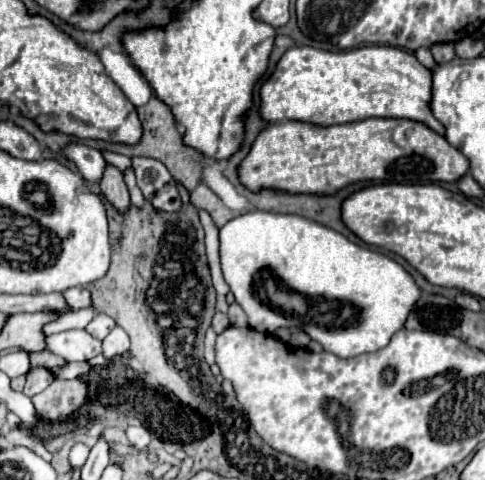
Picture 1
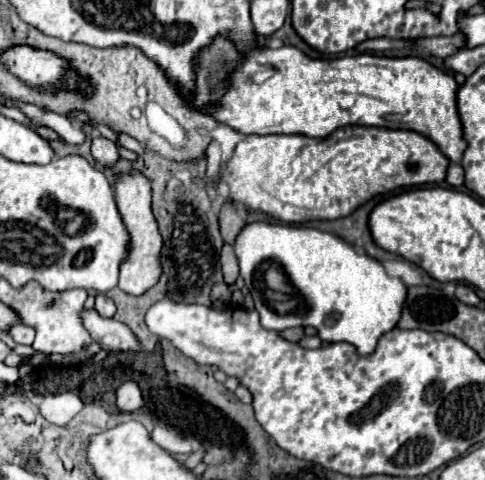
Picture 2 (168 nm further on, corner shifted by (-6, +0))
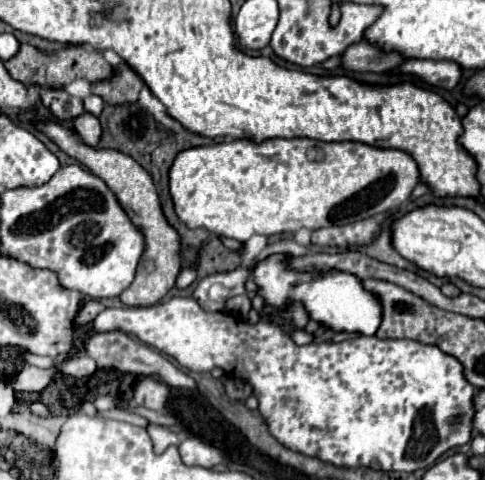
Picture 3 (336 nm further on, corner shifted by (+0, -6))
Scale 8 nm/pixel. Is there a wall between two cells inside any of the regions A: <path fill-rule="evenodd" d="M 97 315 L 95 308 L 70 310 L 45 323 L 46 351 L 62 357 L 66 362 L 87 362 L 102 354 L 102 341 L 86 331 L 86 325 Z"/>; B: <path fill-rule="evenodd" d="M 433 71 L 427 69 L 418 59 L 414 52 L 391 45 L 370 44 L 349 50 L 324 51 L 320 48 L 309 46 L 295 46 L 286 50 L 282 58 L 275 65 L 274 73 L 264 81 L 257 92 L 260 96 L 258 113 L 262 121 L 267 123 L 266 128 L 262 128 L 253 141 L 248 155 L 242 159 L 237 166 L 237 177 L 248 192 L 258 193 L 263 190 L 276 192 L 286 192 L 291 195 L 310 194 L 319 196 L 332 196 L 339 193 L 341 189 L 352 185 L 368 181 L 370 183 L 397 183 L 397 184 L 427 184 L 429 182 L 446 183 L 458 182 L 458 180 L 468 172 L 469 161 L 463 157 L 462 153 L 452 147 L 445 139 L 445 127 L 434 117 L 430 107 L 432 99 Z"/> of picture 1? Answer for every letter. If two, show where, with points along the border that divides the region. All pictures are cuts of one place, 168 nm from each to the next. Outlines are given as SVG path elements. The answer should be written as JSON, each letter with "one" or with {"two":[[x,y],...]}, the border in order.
{"A":{"two":[[85,328],[70,328],[45,336]]},"B":{"two":[[267,124],[286,119],[328,126],[368,117],[408,118],[423,122],[444,136]]}}

